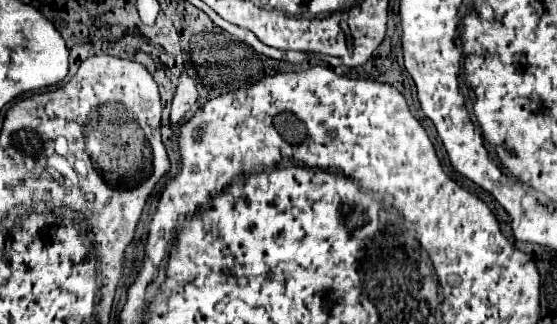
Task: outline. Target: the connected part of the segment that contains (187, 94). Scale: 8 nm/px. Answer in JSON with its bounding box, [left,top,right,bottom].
[170,71,198,125]

